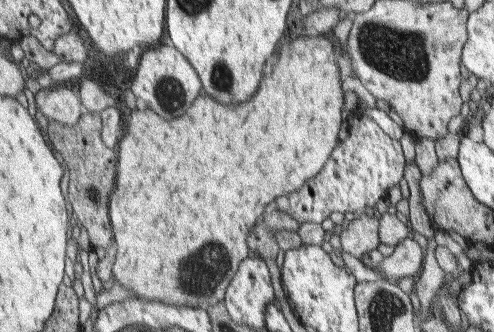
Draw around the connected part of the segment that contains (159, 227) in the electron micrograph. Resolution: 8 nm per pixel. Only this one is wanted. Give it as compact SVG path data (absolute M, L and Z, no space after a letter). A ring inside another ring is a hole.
M323 35L289 38L281 46L279 62L273 66L271 74L266 74L262 78L265 86L261 86L261 94L257 94L253 102L245 102L239 106L221 106L213 98L205 96L201 98L201 102L197 102L197 106L192 106L184 116L174 120L165 120L150 108L143 111L139 109L130 111L125 122L123 138L119 141L117 148L120 154L120 161L117 163L117 188L113 191L113 198L110 198L109 203L109 222L113 232L113 244L116 247L116 261L113 265L115 281L117 280L121 286L136 294L140 299L159 301L168 305L206 309L224 300L233 275L240 269L241 261L249 256L245 238L255 226L255 220L263 214L265 206L285 194L299 191L306 181L315 177L327 164L328 158L337 148L337 143L342 141L347 131L346 123L349 122L349 114L345 114L346 78L341 76L339 62L337 46ZM183 252L189 254L187 260L183 260Z

